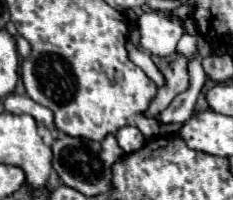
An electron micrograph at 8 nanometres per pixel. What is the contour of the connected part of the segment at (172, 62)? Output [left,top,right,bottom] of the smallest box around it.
[146,52,190,116]

